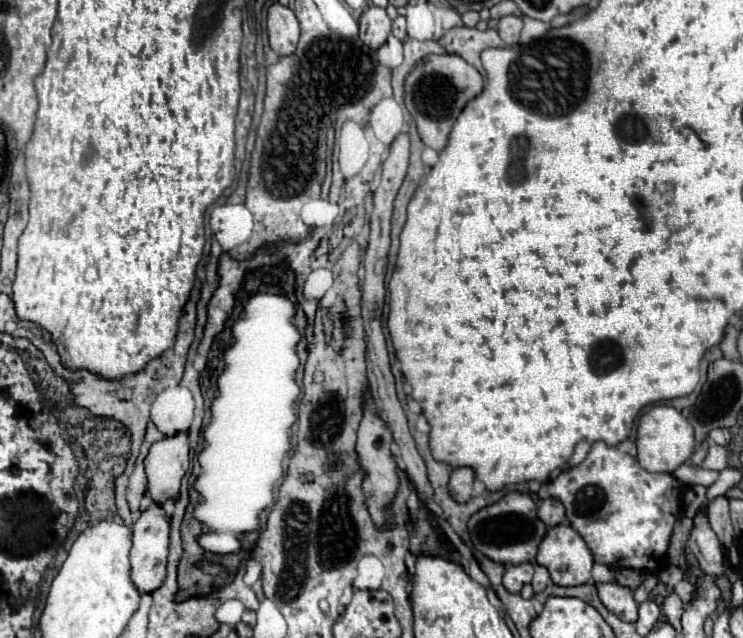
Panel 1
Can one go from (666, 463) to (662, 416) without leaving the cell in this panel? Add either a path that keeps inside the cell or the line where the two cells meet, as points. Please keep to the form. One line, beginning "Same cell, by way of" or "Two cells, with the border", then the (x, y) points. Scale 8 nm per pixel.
Same cell, by way of (668, 439)

